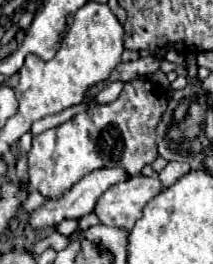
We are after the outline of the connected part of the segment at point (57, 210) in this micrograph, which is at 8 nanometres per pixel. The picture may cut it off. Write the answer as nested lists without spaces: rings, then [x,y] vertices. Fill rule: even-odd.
[[[103,168],[87,174],[79,180],[65,196],[59,200],[47,200],[41,208],[33,210],[29,216],[29,224],[33,230],[57,226],[67,218],[81,218],[93,212],[95,200],[113,184],[123,182],[127,176],[119,172],[119,168]]]

